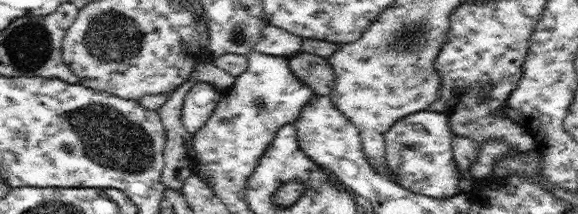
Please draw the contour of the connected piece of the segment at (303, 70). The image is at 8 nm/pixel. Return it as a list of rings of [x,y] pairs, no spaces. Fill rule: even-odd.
[[[297,51],[287,58],[291,72],[315,95],[328,96],[331,93],[335,87],[335,72],[329,59],[305,51]]]

